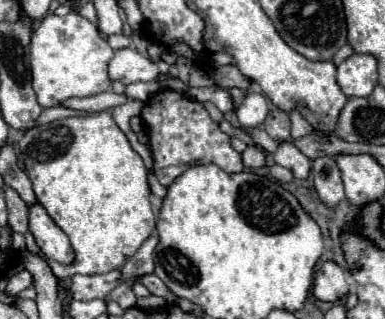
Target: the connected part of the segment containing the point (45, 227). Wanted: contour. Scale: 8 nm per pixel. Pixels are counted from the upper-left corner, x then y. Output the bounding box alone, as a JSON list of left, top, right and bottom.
[30,203,74,265]

